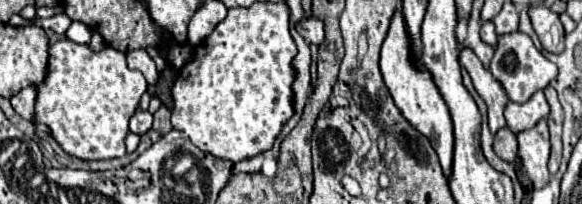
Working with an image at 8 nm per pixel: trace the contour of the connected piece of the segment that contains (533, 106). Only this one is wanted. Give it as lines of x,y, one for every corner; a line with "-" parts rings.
536,92
536,96
532,96
532,100
528,100
528,104
508,104
506,106
506,122
508,128
514,134
520,134
524,130
534,128
542,118
546,118
550,112
550,106
544,98
544,92

